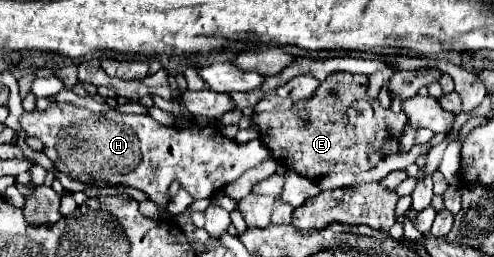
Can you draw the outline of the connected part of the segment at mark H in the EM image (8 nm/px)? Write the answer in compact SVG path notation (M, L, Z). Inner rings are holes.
M53 102L45 112L33 110L31 114L23 114L19 118L21 128L27 136L39 138L45 148L43 152L57 170L65 172L69 178L97 184L97 186L115 186L115 184L127 184L137 190L143 190L151 200L157 204L165 204L169 200L169 186L173 180L181 182L181 186L195 198L211 198L213 192L217 192L221 186L235 182L243 172L249 168L259 166L265 160L275 160L271 150L263 146L261 140L251 142L237 142L235 138L227 138L219 132L215 132L215 126L189 126L189 128L165 128L157 120L153 120L147 114L117 114L117 112L91 112L85 108L77 108L73 104L65 102Z

